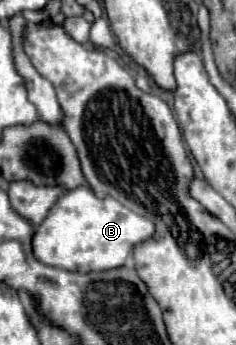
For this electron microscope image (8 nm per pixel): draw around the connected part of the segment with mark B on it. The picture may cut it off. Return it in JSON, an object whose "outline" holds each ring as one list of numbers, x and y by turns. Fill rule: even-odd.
{"outline":[[90,187,66,191,46,215,46,221,34,229,32,253,38,261,78,273,92,273,102,269,122,267,132,247,154,233,154,223,132,209,124,207,114,197,96,197]]}

